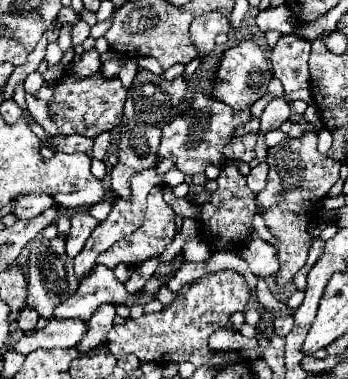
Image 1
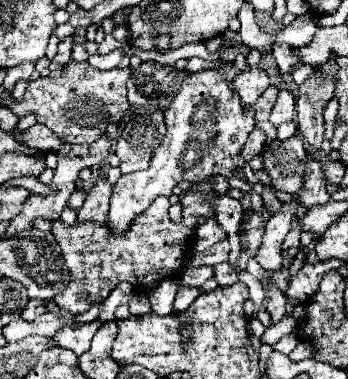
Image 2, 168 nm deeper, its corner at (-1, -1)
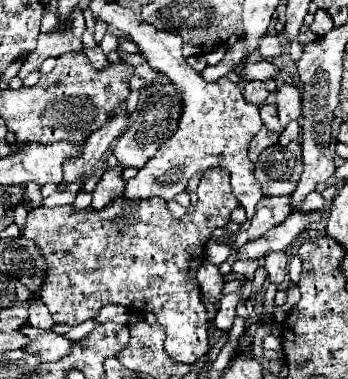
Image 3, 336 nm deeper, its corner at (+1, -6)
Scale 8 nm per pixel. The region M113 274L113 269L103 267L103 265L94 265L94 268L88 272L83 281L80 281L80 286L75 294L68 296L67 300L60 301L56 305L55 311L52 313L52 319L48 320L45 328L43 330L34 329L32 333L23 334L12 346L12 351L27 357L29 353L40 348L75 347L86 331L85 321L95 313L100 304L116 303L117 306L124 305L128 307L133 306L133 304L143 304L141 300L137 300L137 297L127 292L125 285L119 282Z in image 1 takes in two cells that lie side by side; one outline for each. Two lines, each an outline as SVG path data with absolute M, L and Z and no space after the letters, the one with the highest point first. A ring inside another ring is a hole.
M94 265L88 272L73 296L60 301L52 313L52 321L76 319L88 320L100 304L116 303L131 307L133 304L143 304L137 297L127 292L125 285L113 275L113 269Z
M76 319L48 320L43 330L36 330L32 333L23 334L12 351L27 357L29 353L40 348L71 348L83 338L86 331L85 321Z

